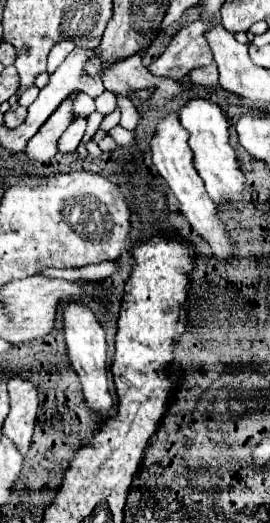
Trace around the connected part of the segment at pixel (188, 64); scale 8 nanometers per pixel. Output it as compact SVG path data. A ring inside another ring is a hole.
M194 21L180 29L166 47L166 51L150 63L150 73L156 77L180 81L192 69L210 65L206 61L212 61L212 51L208 49L204 31L204 21Z

